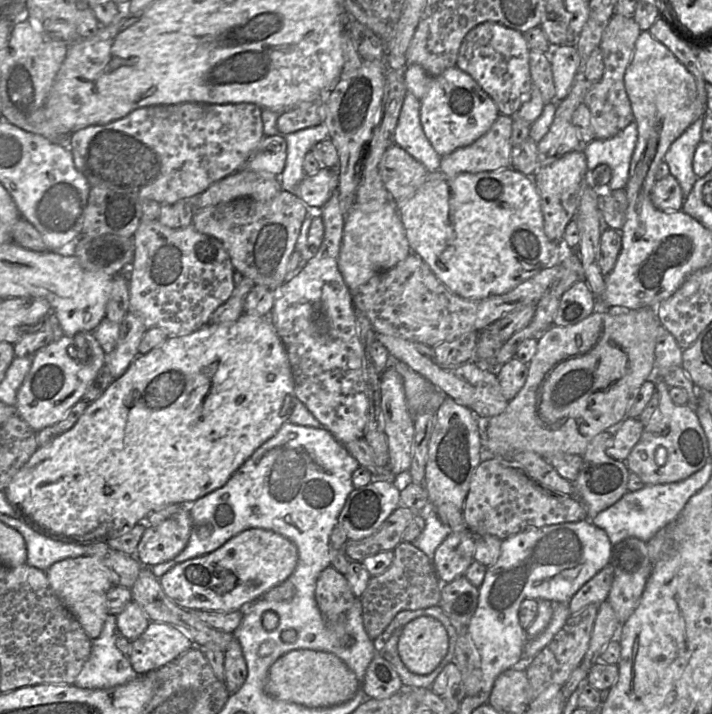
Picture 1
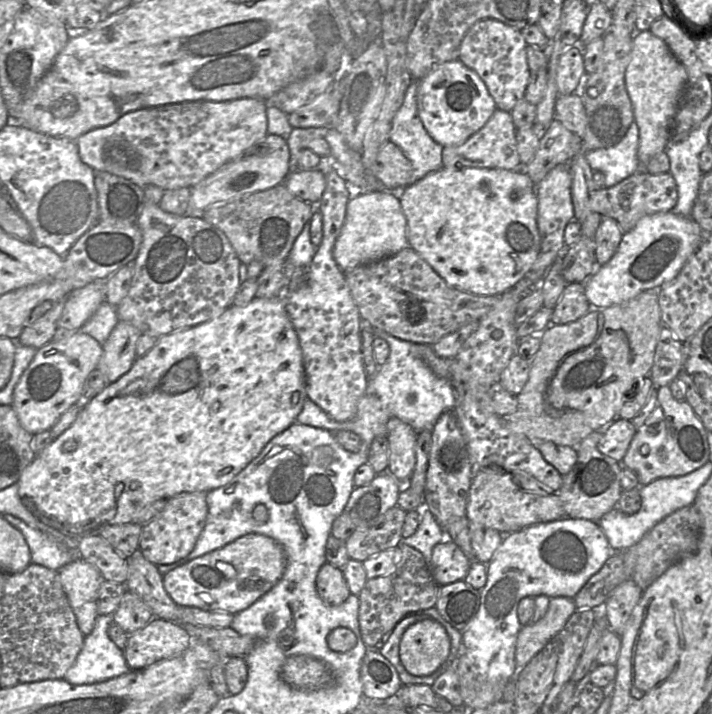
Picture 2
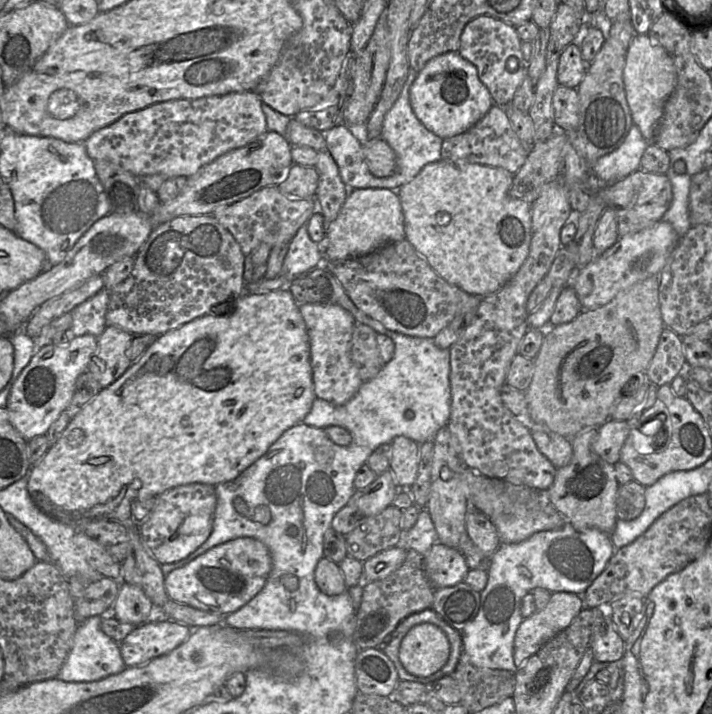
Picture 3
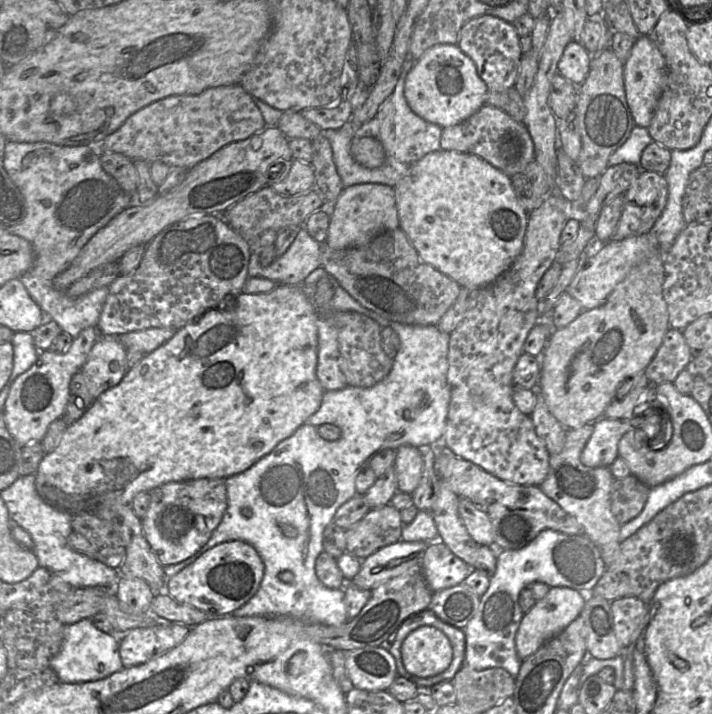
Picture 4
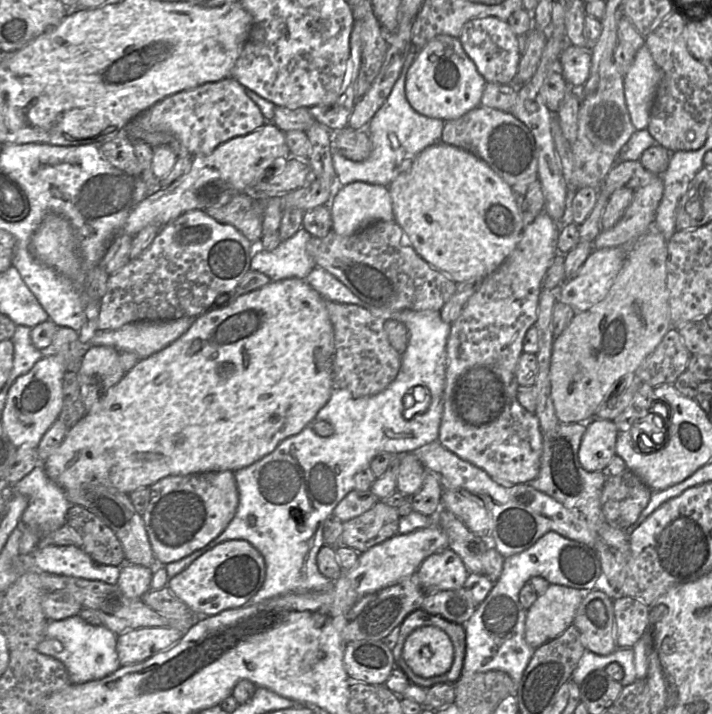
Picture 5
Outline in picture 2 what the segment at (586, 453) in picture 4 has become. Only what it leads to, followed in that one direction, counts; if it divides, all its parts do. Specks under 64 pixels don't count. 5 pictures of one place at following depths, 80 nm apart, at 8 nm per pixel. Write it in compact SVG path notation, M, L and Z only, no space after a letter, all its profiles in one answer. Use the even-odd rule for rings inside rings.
M616 418L605 429L598 449L618 462L622 462L629 445L636 433L636 428L630 420Z

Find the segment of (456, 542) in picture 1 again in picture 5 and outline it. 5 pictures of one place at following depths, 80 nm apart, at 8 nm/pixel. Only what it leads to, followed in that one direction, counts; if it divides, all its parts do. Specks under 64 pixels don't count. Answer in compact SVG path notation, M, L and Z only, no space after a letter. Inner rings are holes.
M444 548L429 555L415 573L426 592L462 588L469 571L461 558L451 549Z

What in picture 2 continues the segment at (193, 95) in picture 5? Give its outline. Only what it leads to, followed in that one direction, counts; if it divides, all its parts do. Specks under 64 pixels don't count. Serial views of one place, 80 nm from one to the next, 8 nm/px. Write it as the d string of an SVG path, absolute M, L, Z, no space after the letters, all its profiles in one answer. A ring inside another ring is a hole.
M251 97L219 102L207 100L186 101L181 103L137 109L135 111L124 114L118 120L108 126L95 128L86 132L85 134L77 138L75 140L75 143L77 145L78 153L81 160L85 164L90 166L95 172L109 172L111 174L128 179L141 188L145 188L148 185L155 185L163 190L174 190L184 187L193 187L204 178L206 178L208 175L220 168L222 165L236 159L243 152L263 140L267 134L266 101L259 98Z

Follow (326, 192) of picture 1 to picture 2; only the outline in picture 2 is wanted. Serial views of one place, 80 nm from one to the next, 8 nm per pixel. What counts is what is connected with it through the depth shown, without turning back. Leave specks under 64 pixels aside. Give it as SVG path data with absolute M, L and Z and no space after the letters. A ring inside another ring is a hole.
M297 169L292 170L282 184L298 199L317 204L325 190L326 179L324 173L319 169Z

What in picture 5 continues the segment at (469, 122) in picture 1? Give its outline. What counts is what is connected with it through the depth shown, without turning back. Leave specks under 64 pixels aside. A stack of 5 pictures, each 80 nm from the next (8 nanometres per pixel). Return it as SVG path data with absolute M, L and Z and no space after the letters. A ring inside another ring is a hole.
M438 35L418 52L410 66L406 75L405 97L417 114L447 122L477 108L485 84L485 79L465 53L459 39Z

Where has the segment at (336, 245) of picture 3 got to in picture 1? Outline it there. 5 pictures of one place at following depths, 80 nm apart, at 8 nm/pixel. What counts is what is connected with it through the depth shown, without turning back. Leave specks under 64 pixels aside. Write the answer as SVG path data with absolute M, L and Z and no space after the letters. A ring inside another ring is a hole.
M354 202L345 216L343 236L338 256L339 271L350 289L354 291L373 276L389 270L410 254L410 247L400 219L398 206L387 202Z

